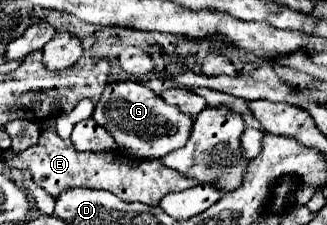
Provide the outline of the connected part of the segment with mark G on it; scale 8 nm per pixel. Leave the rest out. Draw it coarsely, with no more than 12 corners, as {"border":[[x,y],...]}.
{"border":[[135,80],[109,84],[93,120],[125,156],[163,158],[191,116]]}

